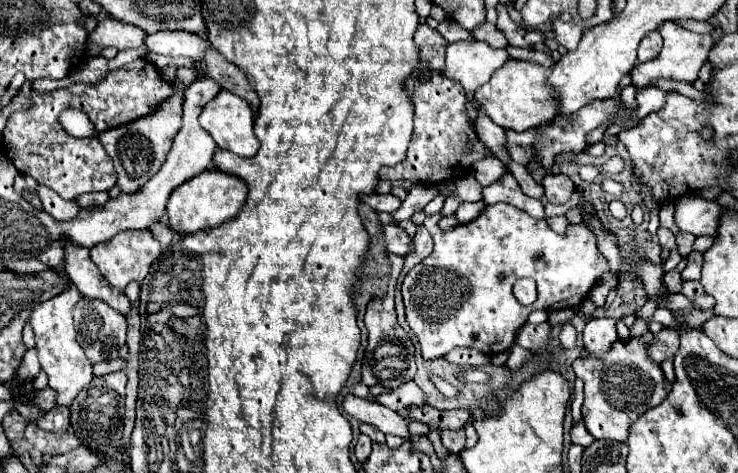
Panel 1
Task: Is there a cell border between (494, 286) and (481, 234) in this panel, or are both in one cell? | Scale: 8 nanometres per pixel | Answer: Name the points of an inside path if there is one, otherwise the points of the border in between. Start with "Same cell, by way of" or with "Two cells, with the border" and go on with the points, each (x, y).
Same cell, by way of (487, 258)

